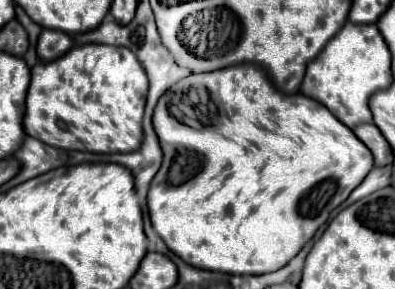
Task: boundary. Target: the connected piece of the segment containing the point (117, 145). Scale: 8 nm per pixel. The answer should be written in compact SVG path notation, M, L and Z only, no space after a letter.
M81 45L69 49L63 57L39 63L31 69L31 85L27 91L25 131L59 149L77 149L89 153L129 153L139 149L143 141L143 111L147 99L147 75L137 57L125 47L113 45Z

